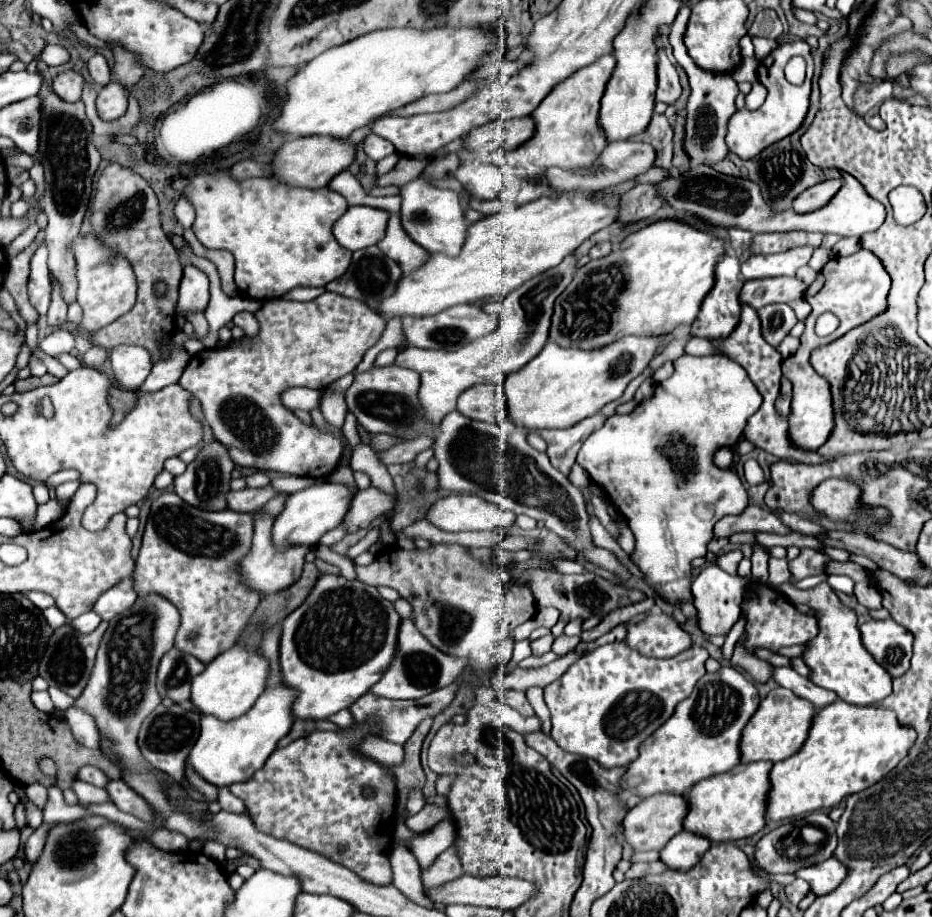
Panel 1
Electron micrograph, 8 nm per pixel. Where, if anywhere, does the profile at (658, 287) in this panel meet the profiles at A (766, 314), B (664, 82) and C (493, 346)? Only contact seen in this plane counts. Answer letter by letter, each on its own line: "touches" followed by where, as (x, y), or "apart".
A: apart
B: apart
C: touches (555, 300)

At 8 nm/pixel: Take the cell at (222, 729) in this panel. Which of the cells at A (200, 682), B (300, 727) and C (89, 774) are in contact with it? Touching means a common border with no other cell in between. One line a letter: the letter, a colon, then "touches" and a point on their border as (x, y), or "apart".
A: touches (237, 716)
B: touches (285, 734)
C: apart

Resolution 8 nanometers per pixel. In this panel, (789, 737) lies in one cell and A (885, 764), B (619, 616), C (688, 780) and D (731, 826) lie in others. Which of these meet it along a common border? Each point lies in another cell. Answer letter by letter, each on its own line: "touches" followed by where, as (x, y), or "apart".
A: touches (804, 741)
B: apart
C: touches (742, 731)
D: touches (758, 760)

